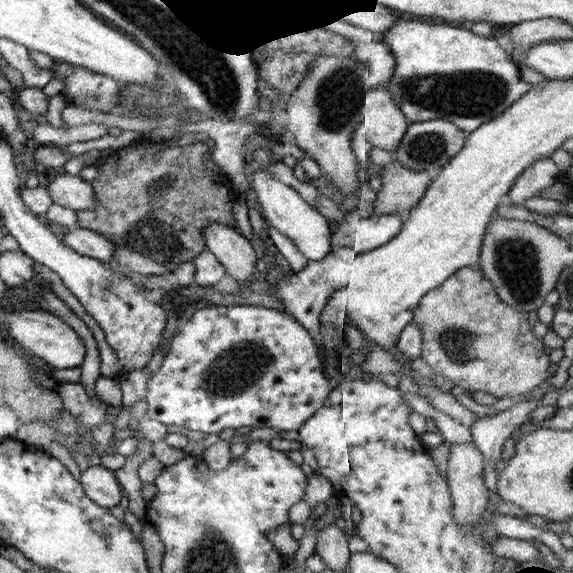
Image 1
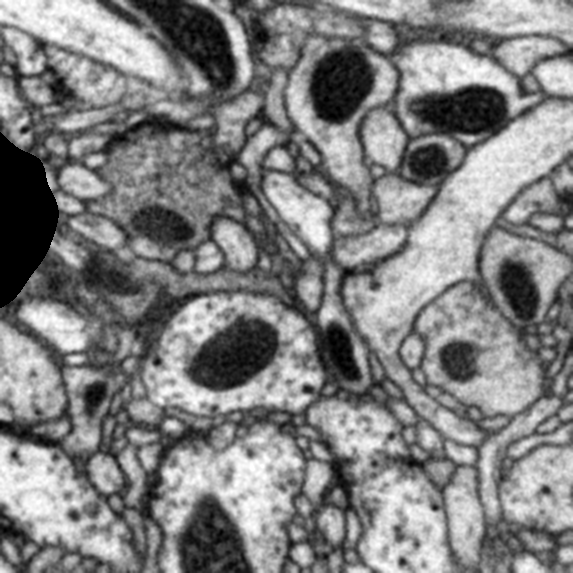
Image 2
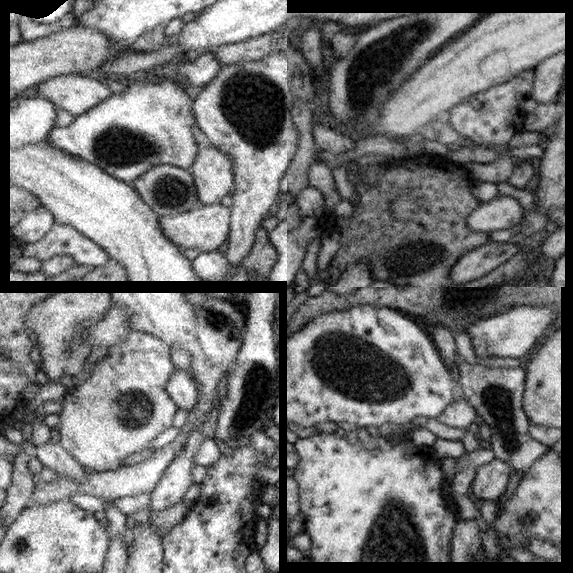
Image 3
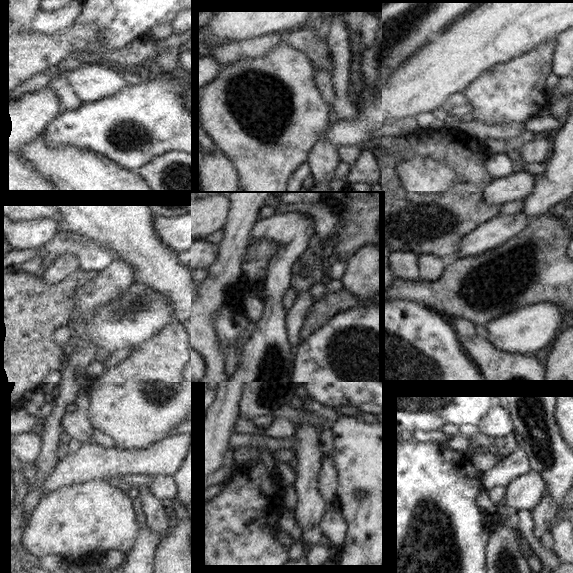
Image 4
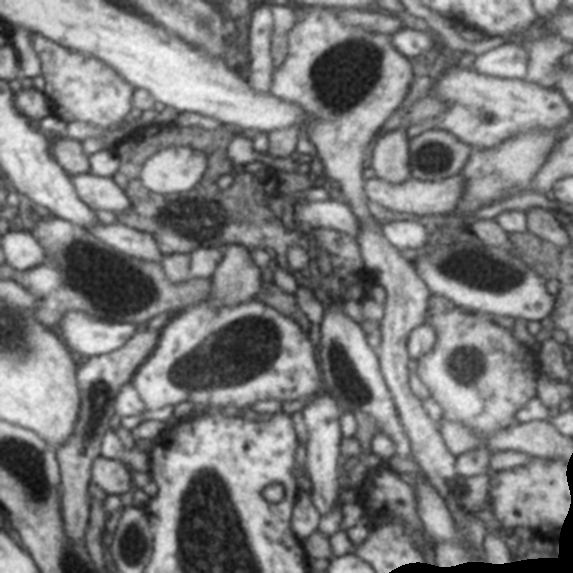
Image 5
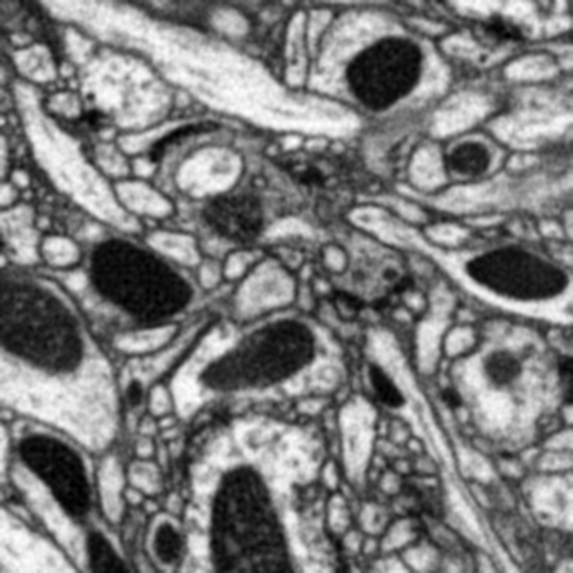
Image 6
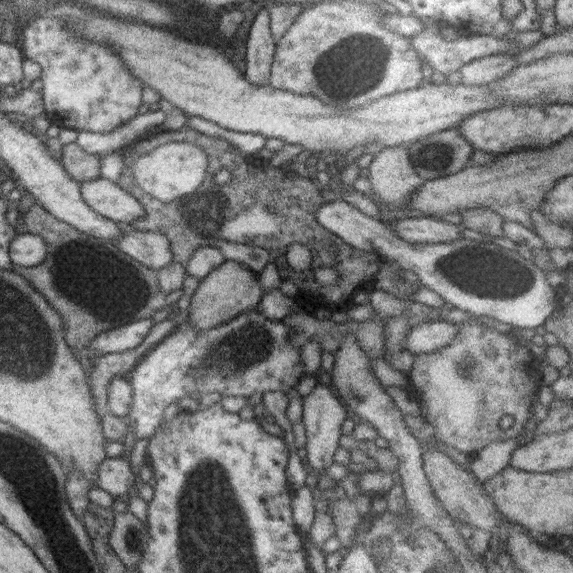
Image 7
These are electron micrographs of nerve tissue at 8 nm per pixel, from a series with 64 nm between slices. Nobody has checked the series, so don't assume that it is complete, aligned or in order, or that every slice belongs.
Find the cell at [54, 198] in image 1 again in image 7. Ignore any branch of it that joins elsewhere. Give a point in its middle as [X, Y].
[105, 198]

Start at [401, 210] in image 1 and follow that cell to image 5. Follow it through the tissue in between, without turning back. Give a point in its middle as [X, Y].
[424, 198]

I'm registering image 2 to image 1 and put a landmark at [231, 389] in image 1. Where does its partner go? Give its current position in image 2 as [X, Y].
[232, 375]

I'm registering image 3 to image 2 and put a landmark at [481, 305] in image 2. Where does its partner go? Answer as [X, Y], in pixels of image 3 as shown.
[111, 353]

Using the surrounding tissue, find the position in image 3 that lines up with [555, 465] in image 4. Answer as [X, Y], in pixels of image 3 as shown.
[520, 455]

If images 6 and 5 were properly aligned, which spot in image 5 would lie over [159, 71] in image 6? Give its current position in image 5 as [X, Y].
[123, 70]

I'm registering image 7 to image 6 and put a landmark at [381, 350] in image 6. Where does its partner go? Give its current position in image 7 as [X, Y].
[346, 348]

